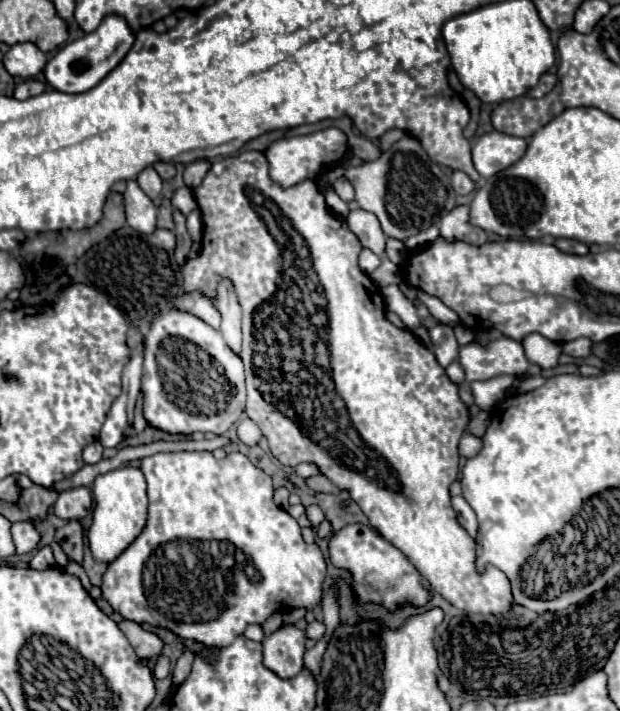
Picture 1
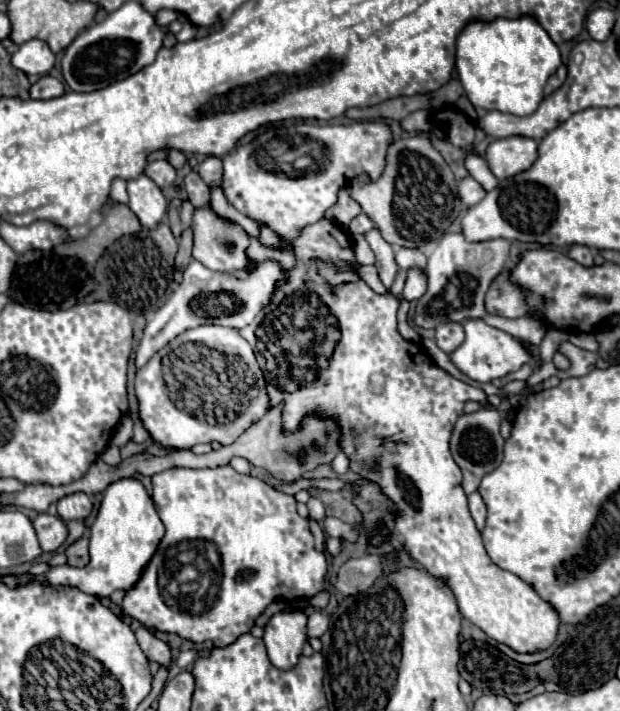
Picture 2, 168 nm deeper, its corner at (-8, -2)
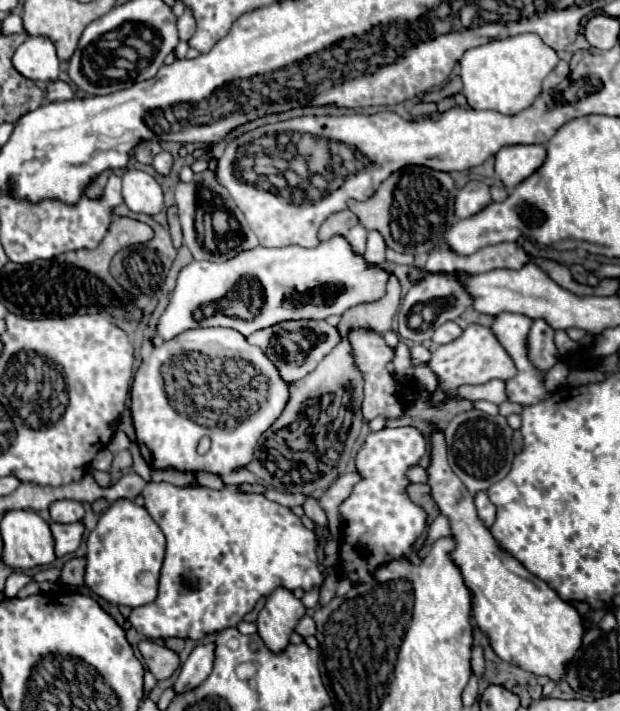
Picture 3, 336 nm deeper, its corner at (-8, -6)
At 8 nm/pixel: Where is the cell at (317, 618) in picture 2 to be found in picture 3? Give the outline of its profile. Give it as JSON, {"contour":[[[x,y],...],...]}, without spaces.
{"contour":[[[303,615],[303,617],[299,619],[299,623],[297,623],[295,631],[297,631],[303,639],[305,639],[305,637],[309,637],[309,635],[315,635],[315,623],[313,623],[313,619],[311,619],[309,615]]]}

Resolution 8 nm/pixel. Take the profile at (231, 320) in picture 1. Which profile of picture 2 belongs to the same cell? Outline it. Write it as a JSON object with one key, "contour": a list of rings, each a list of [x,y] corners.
{"contour":[[[195,209],[191,229],[195,233],[193,257],[197,261],[201,261],[205,267],[215,269],[219,273],[227,273],[227,275],[231,275],[231,273],[235,273],[235,271],[239,271],[239,269],[245,267],[245,263],[247,263],[245,249],[247,249],[249,241],[247,241],[245,231],[239,225],[237,227],[229,227],[227,219],[219,217],[211,209]]]}

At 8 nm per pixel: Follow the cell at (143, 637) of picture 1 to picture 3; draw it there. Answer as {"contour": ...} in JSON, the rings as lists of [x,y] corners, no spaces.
{"contour":[[[141,641],[139,643],[139,651],[143,655],[143,661],[145,665],[149,667],[149,671],[155,675],[155,679],[169,679],[175,669],[179,667],[179,657],[175,651],[155,643],[155,641]]]}

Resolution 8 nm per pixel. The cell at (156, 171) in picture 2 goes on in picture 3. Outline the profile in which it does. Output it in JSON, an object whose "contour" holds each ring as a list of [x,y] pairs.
{"contour":[[[161,151],[155,159],[153,159],[153,169],[161,175],[167,175],[171,171],[173,165],[173,155],[169,151]]]}

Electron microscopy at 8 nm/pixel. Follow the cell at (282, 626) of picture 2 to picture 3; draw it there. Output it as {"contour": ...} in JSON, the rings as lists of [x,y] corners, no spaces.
{"contour":[[[277,587],[267,597],[267,603],[257,617],[257,633],[271,651],[279,653],[287,647],[289,635],[303,615],[305,607],[301,599],[297,599],[289,589]]]}

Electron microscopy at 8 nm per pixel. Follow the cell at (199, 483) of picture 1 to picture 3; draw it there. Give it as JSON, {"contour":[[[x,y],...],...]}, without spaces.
{"contour":[[[149,483],[143,491],[143,499],[145,499],[145,509],[149,511],[149,515],[153,517],[153,521],[161,527],[165,539],[167,539],[167,549],[165,549],[165,561],[163,561],[163,573],[159,579],[159,597],[143,607],[137,607],[131,611],[129,621],[131,625],[145,635],[147,639],[169,639],[169,637],[183,637],[183,639],[203,639],[209,633],[217,633],[223,631],[227,627],[235,627],[239,621],[243,621],[243,615],[247,611],[253,609],[253,605],[259,601],[259,597],[269,595],[269,591],[273,591],[273,587],[285,587],[289,591],[301,587],[305,591],[309,591],[313,585],[321,585],[323,583],[323,575],[319,571],[319,561],[317,561],[317,537],[313,531],[305,529],[301,519],[297,515],[293,515],[287,507],[273,503],[269,499],[265,499],[263,495],[249,495],[249,493],[241,493],[239,487],[225,487],[221,491],[209,489],[209,487],[173,487],[169,483]]]}

